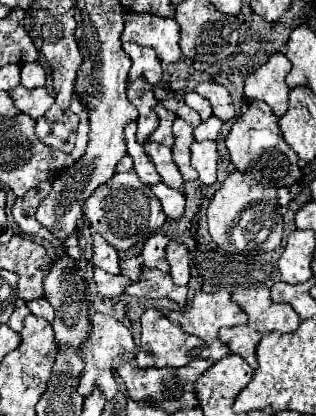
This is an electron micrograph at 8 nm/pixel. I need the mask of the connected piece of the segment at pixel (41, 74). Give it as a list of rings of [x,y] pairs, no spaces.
[[[39,61],[33,63],[25,63],[21,67],[21,85],[25,85],[27,89],[35,89],[35,87],[43,87],[47,79],[45,69],[41,67]]]

